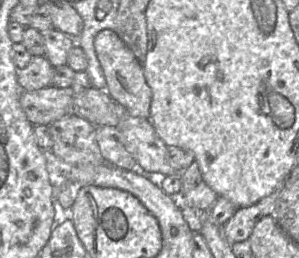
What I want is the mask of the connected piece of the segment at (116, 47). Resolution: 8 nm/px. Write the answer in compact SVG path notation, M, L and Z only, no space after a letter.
M101 30L94 39L94 47L104 72L106 91L109 96L130 115L148 119L152 90L146 82L142 63L114 30Z

